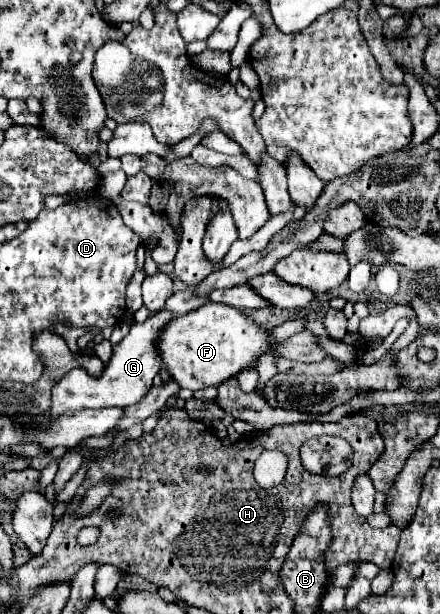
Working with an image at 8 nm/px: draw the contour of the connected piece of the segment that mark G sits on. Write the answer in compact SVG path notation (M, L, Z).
M158 311L152 317L148 317L144 323L134 323L130 333L112 347L112 357L104 365L102 375L92 377L86 369L72 369L64 375L54 387L52 387L52 419L58 419L60 415L68 411L82 411L82 409L104 409L104 407L128 407L134 403L140 403L146 397L146 391L152 387L152 379L162 369L162 363L158 359L158 353L154 351L154 339L158 337L160 329L172 321L174 315L170 311Z

